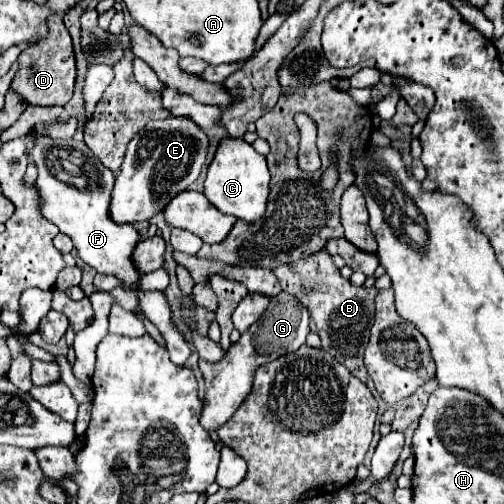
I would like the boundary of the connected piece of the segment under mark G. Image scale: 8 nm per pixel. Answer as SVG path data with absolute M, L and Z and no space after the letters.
M280 292L278 296L270 298L268 308L260 316L258 322L254 322L236 344L230 346L226 356L220 362L206 362L200 360L200 372L204 376L204 386L206 386L206 404L202 410L200 424L204 430L212 432L218 426L222 426L240 406L240 402L250 394L252 384L254 384L254 374L262 364L268 364L288 352L298 350L308 336L308 310L306 306L292 294Z

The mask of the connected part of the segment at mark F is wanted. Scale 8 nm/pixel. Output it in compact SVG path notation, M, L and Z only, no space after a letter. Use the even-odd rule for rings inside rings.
M46 134L38 136L28 148L32 162L38 168L36 192L40 196L42 216L56 224L62 234L70 236L78 256L100 274L112 274L124 282L124 290L134 290L138 270L132 268L132 250L138 244L138 232L132 226L120 226L108 218L108 202L114 174L90 152L84 142L52 140Z

